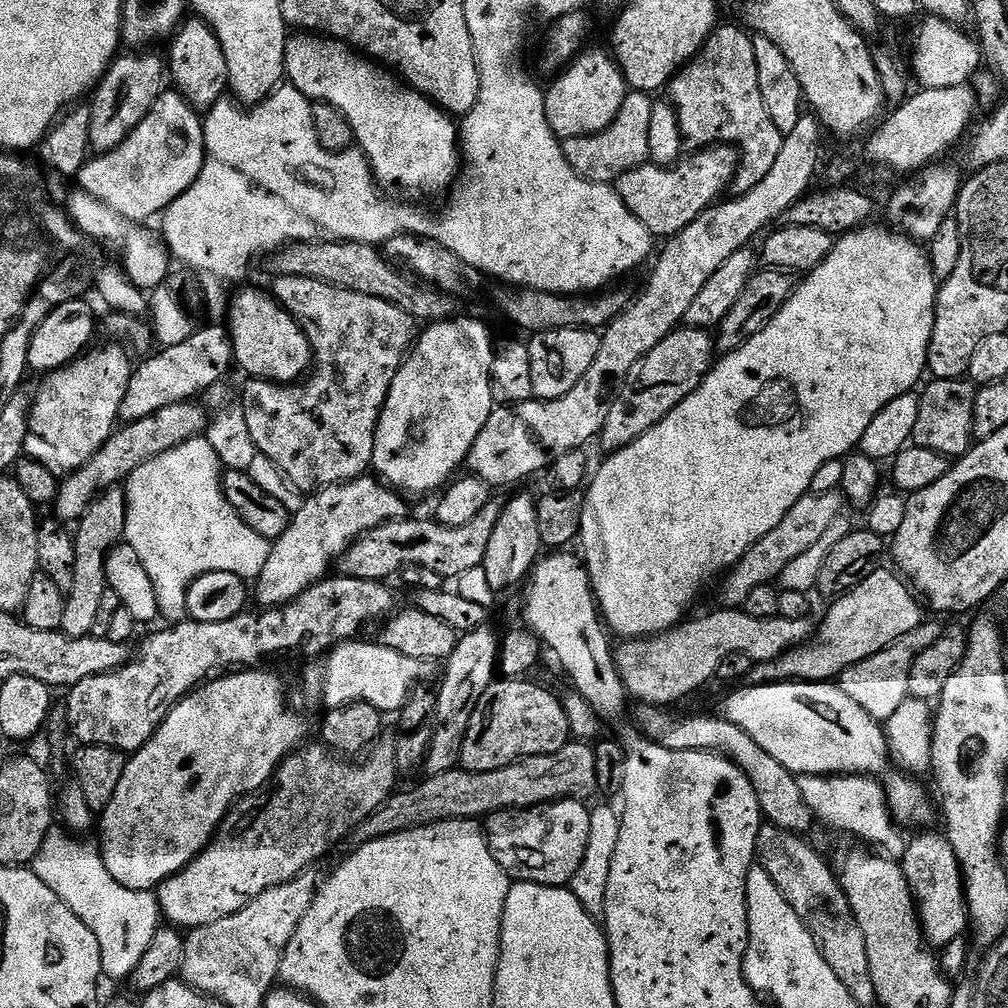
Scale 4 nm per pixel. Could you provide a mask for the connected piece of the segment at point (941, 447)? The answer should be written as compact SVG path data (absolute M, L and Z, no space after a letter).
M967 378L959 380L933 379L931 383L925 383L923 385L924 392L919 393L918 422L914 426L911 443L949 458L964 456L974 443L972 418L978 391L977 385Z

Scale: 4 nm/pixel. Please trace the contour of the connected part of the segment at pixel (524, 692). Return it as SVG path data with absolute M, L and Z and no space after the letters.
M496 678L492 685L478 698L474 718L470 718L470 730L462 742L460 764L465 772L489 772L517 764L531 756L545 756L562 750L569 743L568 719L564 713L561 697L547 692L540 684L531 684L528 678Z

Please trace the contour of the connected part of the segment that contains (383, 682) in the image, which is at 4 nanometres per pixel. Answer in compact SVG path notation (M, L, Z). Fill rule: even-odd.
M363 639L346 640L319 657L304 672L304 692L312 700L321 700L325 709L344 708L348 704L369 704L382 714L399 713L417 687L428 682L433 665L426 660L406 658L382 642L363 644Z

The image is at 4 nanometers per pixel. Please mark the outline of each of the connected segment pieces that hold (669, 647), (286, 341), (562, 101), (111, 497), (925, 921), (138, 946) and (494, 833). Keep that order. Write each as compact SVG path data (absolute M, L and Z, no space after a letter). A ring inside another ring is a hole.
M721 607L720 612L712 612L701 620L689 619L681 622L671 632L661 632L658 636L647 638L628 638L624 644L615 649L616 669L624 683L624 691L640 704L654 704L657 706L672 706L675 700L684 700L691 692L696 692L707 680L717 679L716 671L730 654L746 654L756 664L767 664L786 655L792 648L798 648L813 635L814 624L811 619L787 620L781 616L774 618L750 618L742 610Z
M243 288L231 297L226 313L226 327L232 335L235 363L248 378L271 380L273 384L297 383L314 364L312 347L306 334L296 319L267 291Z
M585 49L545 91L544 105L550 128L562 140L592 136L609 128L630 91L615 59L604 49Z
M119 487L109 488L89 506L86 514L75 525L76 557L74 558L74 586L66 594L66 611L62 614L60 631L66 636L91 636L102 594L106 594L108 575L106 562L112 549L124 540L128 513L127 495Z
M928 832L925 836L914 837L904 852L902 867L906 874L906 882L916 898L923 939L936 950L961 939L970 928L968 899L964 897L960 863L947 835L940 833L939 836L936 832Z
M53 830L42 842L36 859L32 861L30 867L38 878L42 878L42 882L46 882L46 886L50 886L50 890L54 890L54 894L58 894L58 898L62 898L64 905L75 916L82 918L82 922L86 922L86 926L90 926L90 930L94 930L94 938L98 938L98 946L102 950L103 975L107 979L109 976L112 980L127 981L131 977L132 971L142 962L146 952L150 950L157 932L161 931L160 902L155 891L139 892L122 886L122 882L118 882L114 878L114 874L110 874L110 870L106 870L104 855L101 854L99 847L95 843L84 843L88 842L67 831Z
M553 800L551 804L536 804L532 808L495 812L487 817L486 835L494 862L498 862L513 881L563 888L571 885L574 874L578 874L578 866L582 866L586 842L590 838L590 808L583 800Z

